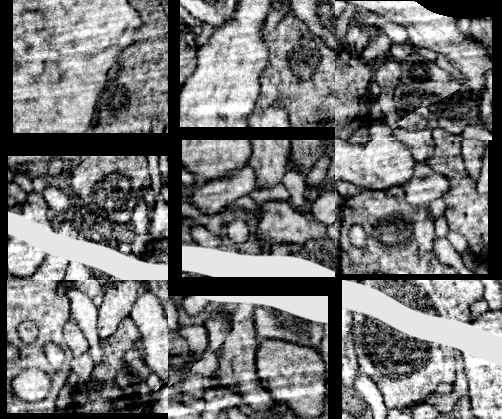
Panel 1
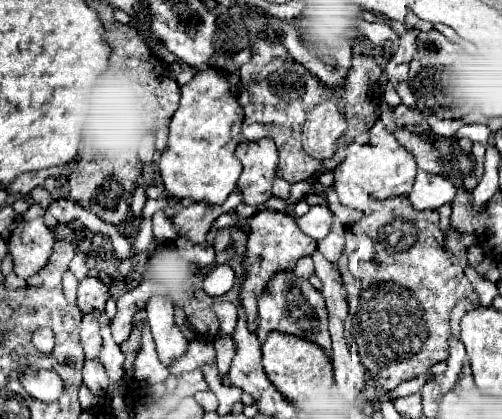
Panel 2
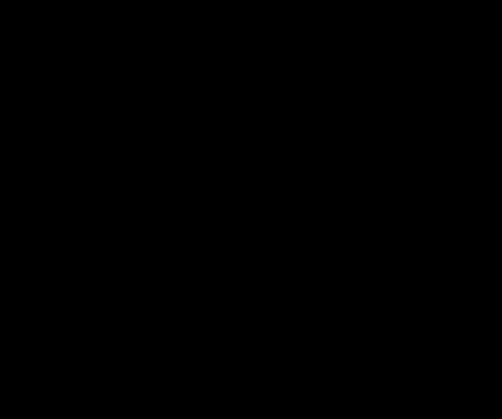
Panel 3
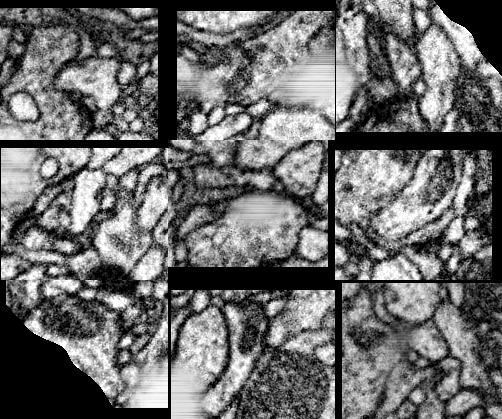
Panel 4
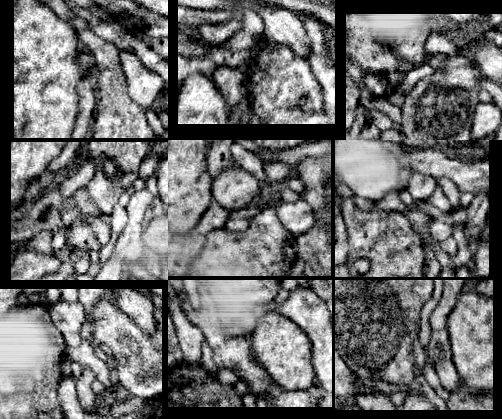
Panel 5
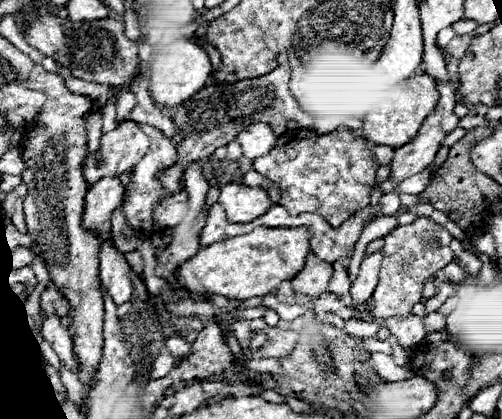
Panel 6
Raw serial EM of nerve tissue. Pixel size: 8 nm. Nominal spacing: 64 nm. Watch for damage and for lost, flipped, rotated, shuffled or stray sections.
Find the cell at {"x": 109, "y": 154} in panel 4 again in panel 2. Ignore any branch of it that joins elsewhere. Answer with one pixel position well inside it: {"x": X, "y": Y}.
{"x": 92, "y": 295}

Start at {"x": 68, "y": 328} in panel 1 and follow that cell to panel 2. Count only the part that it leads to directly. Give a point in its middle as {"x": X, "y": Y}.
{"x": 91, "y": 327}

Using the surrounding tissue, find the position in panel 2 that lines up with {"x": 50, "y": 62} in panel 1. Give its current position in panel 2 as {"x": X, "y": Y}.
{"x": 36, "y": 90}

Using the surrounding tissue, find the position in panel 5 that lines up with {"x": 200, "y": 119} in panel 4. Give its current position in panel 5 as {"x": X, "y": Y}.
{"x": 115, "y": 224}

